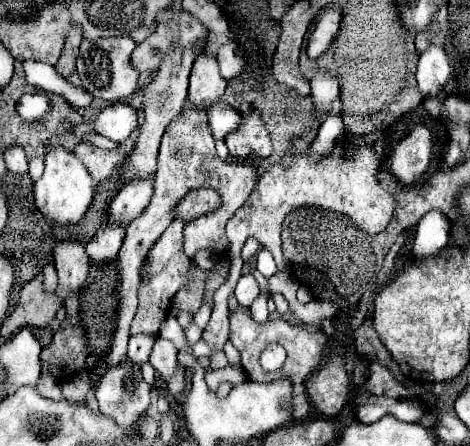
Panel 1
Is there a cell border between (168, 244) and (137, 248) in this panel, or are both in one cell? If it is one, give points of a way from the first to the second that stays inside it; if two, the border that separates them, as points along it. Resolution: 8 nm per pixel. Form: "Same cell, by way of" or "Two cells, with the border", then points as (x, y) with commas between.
Two cells, with the border (130, 328), (130, 324), (135, 318), (139, 306), (139, 283), (148, 252), (160, 239), (166, 228), (173, 222), (173, 219)

